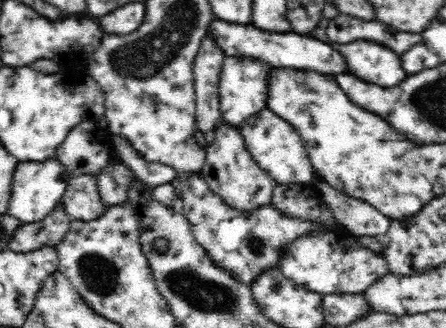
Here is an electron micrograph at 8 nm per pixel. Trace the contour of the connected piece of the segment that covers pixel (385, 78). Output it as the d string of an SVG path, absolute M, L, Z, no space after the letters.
M314 28L312 32L308 32L312 39L320 39L324 43L330 43L334 50L342 54L342 58L346 59L346 72L350 75L358 77L362 81L372 83L384 88L392 88L400 84L407 76L401 65L399 53L390 50L387 46L374 40L356 40L352 43L340 44L331 43L324 33L324 28Z

